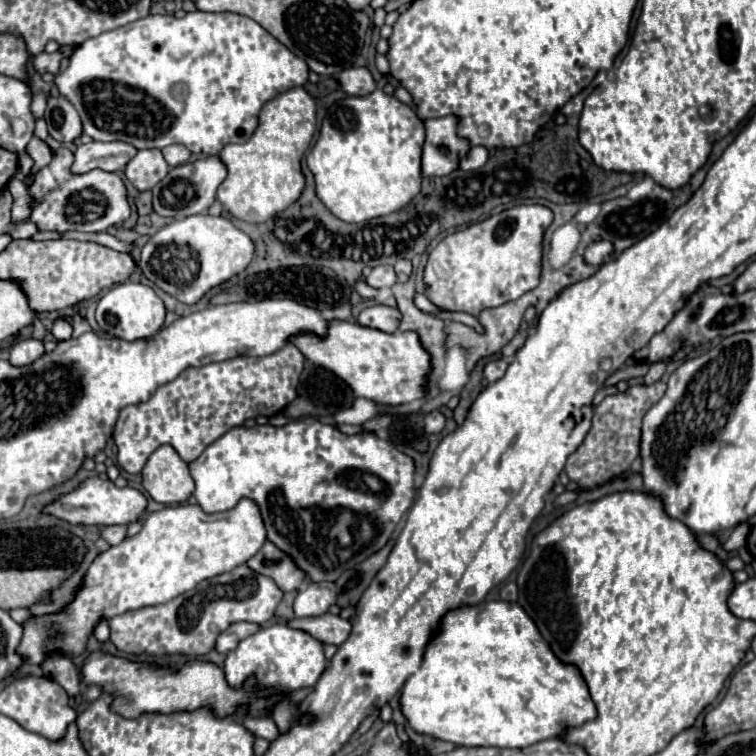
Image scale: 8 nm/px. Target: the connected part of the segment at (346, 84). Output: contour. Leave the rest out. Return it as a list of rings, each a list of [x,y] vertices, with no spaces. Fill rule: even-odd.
[[[365,67],[343,69],[335,79],[347,95],[365,95],[365,93],[371,93],[377,87],[371,73]]]

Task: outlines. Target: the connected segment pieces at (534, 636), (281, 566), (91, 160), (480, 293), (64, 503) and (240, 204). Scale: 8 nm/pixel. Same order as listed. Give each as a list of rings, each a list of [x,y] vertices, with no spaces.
[[[507,601],[449,611],[421,669],[407,679],[401,707],[415,731],[461,747],[523,749],[597,717],[581,671],[561,663],[523,607]]]
[[[267,541],[261,551],[247,561],[247,565],[257,573],[275,579],[277,587],[285,593],[299,589],[305,579],[305,571],[295,565],[293,557],[281,551],[271,541]]]
[[[91,141],[87,145],[77,147],[73,173],[87,173],[89,169],[123,171],[125,165],[135,157],[135,153],[137,149],[123,141],[109,141],[109,143]]]
[[[517,205],[447,235],[431,251],[425,267],[429,299],[441,309],[479,317],[483,309],[503,305],[531,291],[541,277],[543,233],[551,221],[553,211],[545,205]]]
[[[91,477],[85,483],[81,483],[75,491],[67,493],[57,503],[49,505],[45,511],[77,525],[79,523],[81,525],[131,525],[133,521],[143,519],[145,509],[147,509],[147,499],[139,489],[133,489],[133,487],[117,489],[109,479]]]
[[[293,87],[267,101],[259,127],[243,145],[225,145],[219,153],[229,175],[217,189],[217,199],[227,213],[247,223],[265,223],[295,203],[305,187],[301,157],[315,133],[315,103],[303,87]]]

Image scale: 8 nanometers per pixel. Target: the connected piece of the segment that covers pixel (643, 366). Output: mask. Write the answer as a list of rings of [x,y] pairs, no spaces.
[[[629,361],[629,363],[625,363],[615,375],[611,375],[611,377],[605,381],[605,385],[615,385],[615,383],[619,383],[619,381],[627,381],[627,379],[631,379],[631,377],[643,377],[643,375],[647,373],[647,369],[649,369],[647,363]]]

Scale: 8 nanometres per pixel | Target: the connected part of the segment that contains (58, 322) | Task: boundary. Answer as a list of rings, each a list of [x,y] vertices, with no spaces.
[[[55,319],[53,321],[53,327],[51,327],[51,333],[53,333],[53,337],[57,339],[57,341],[65,341],[65,339],[69,339],[71,337],[71,333],[73,333],[73,329],[71,329],[71,323],[67,321],[67,319]]]

